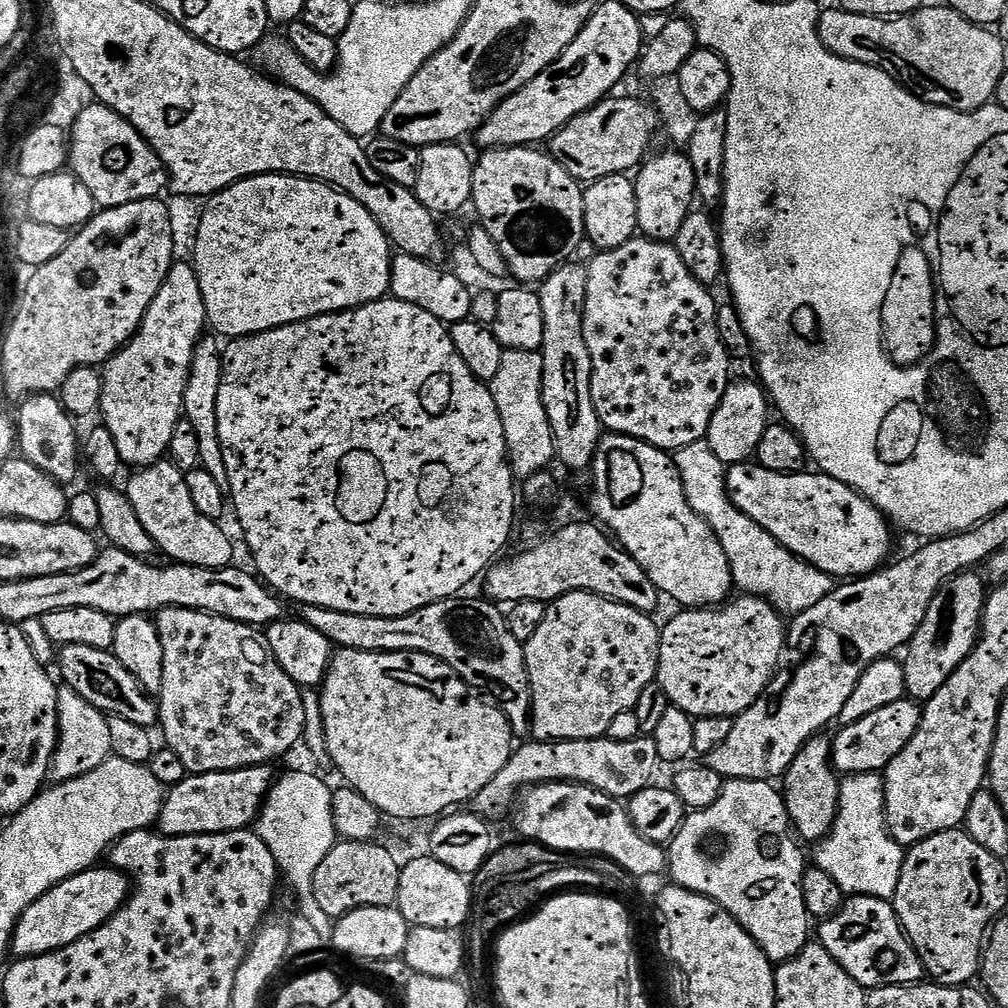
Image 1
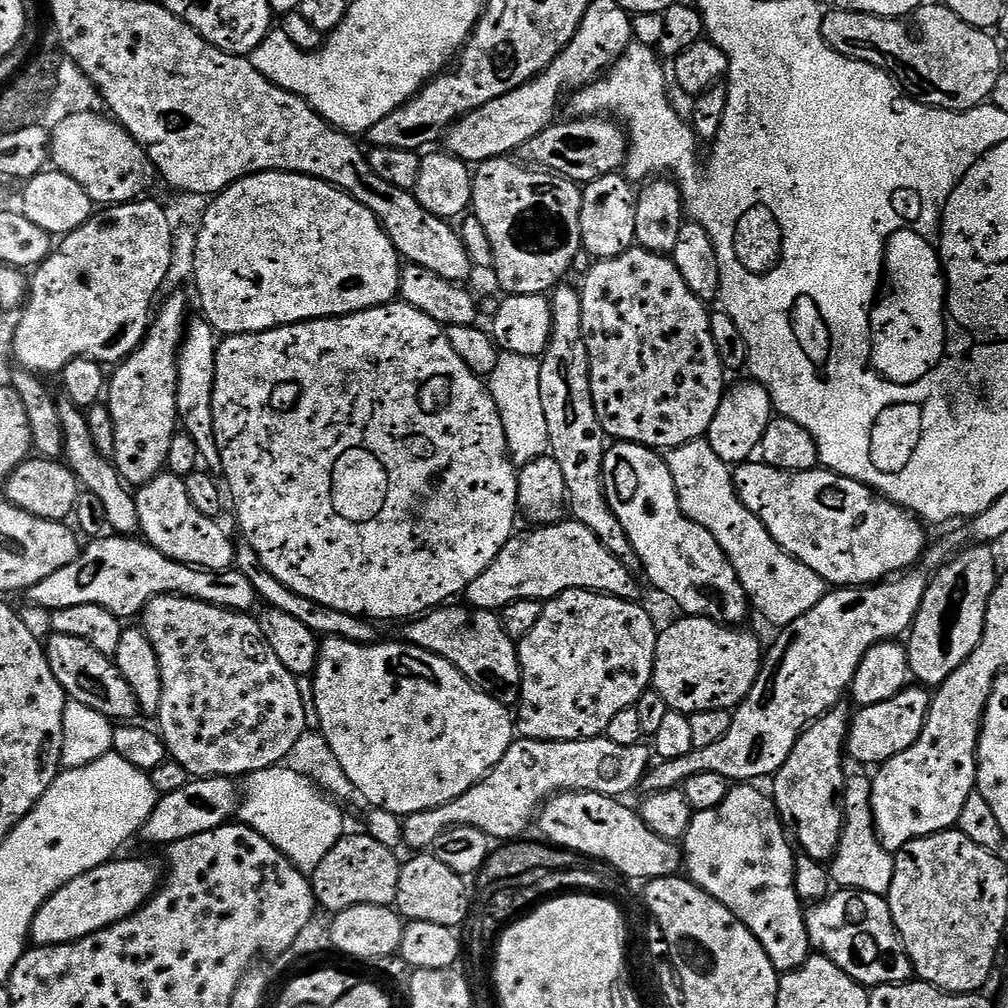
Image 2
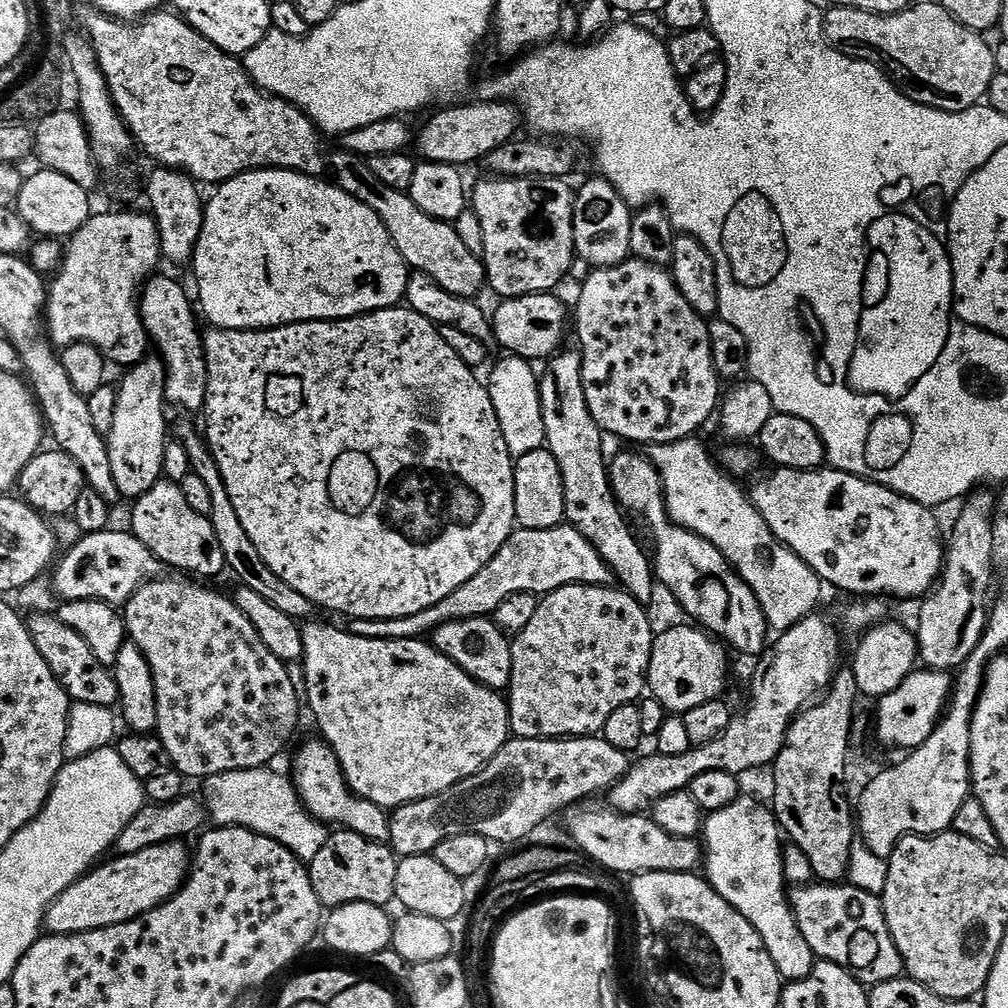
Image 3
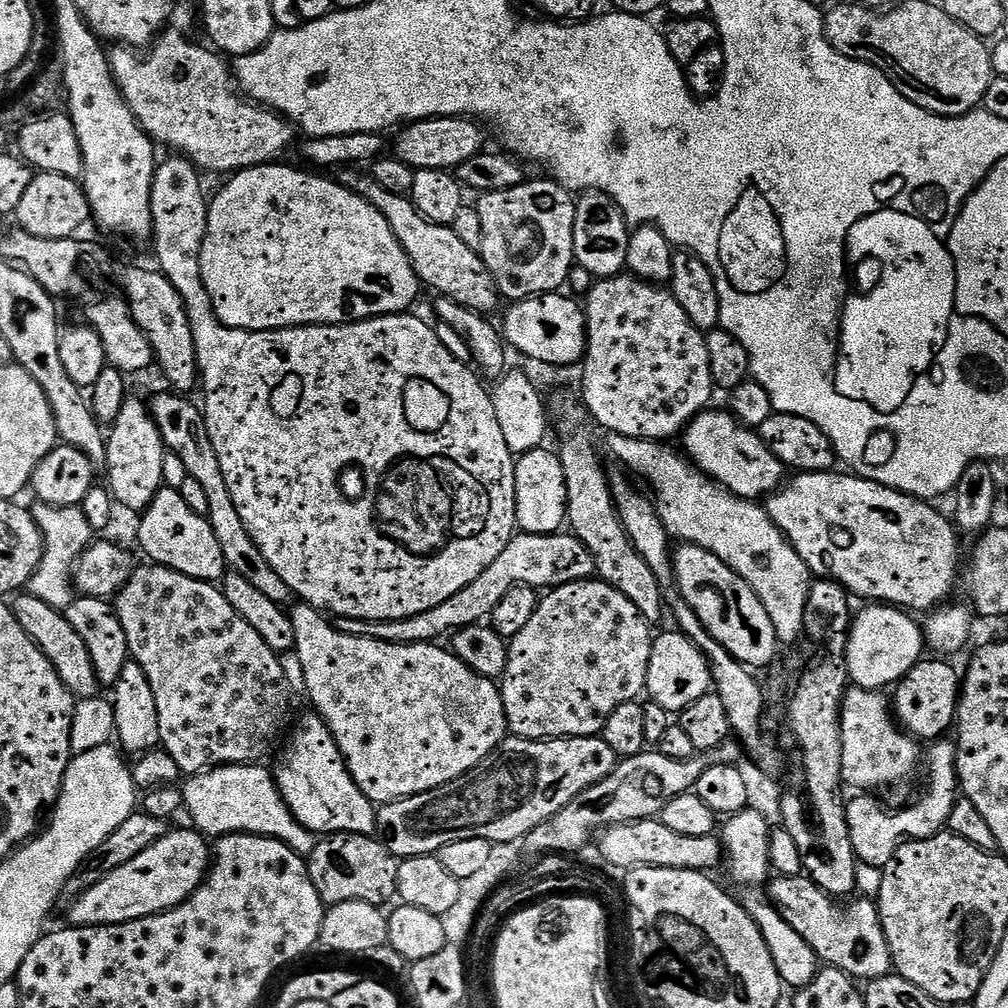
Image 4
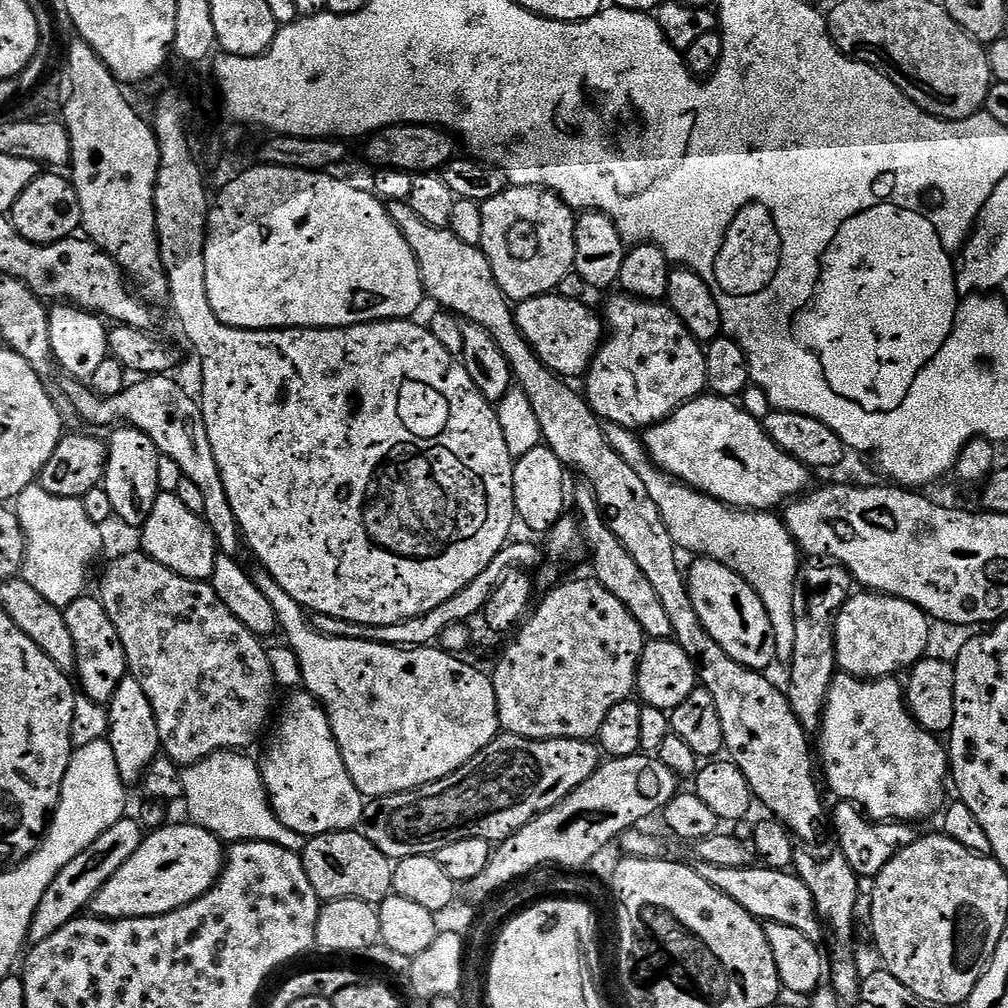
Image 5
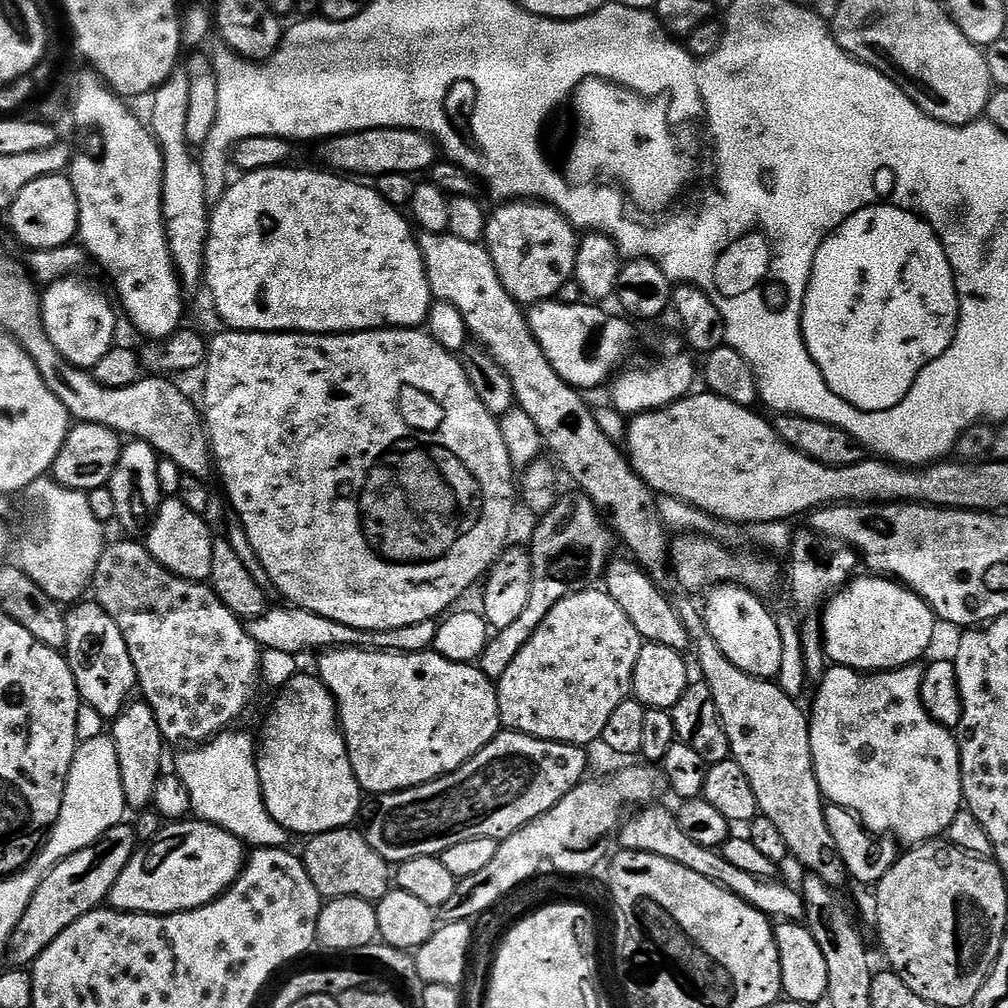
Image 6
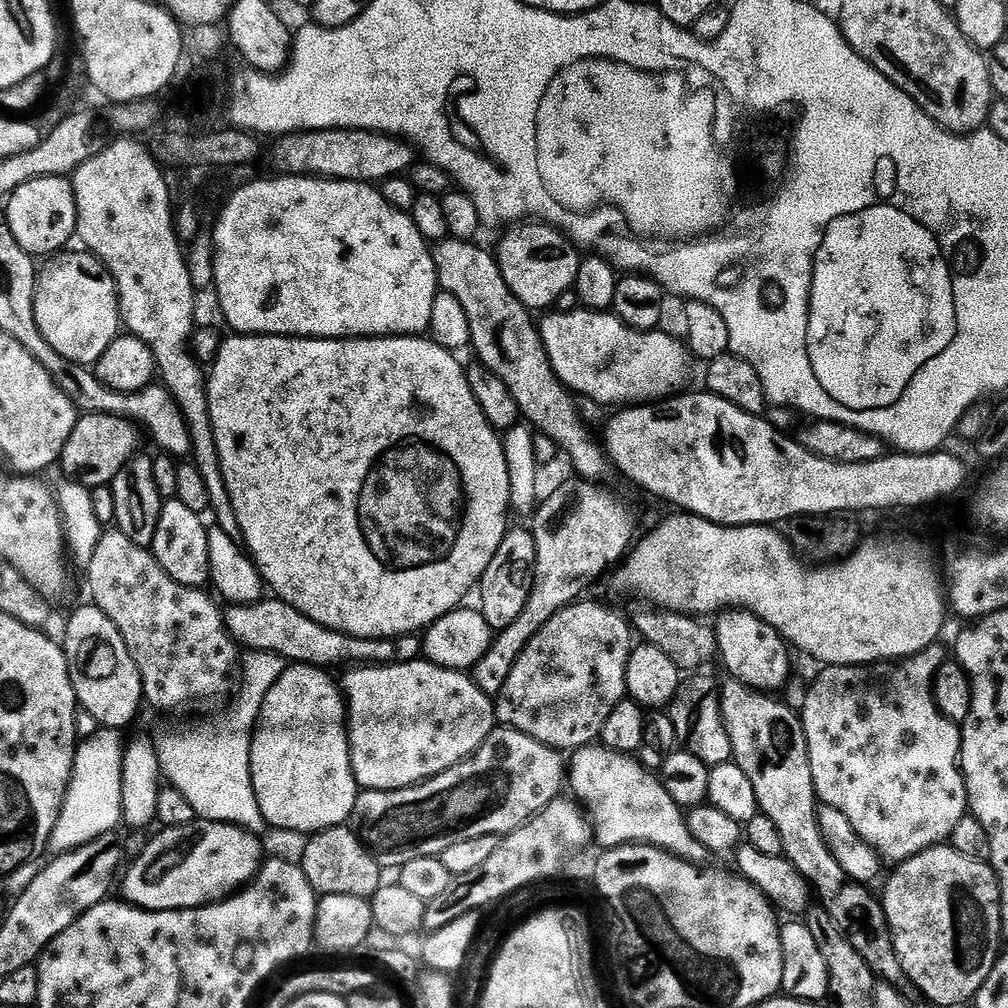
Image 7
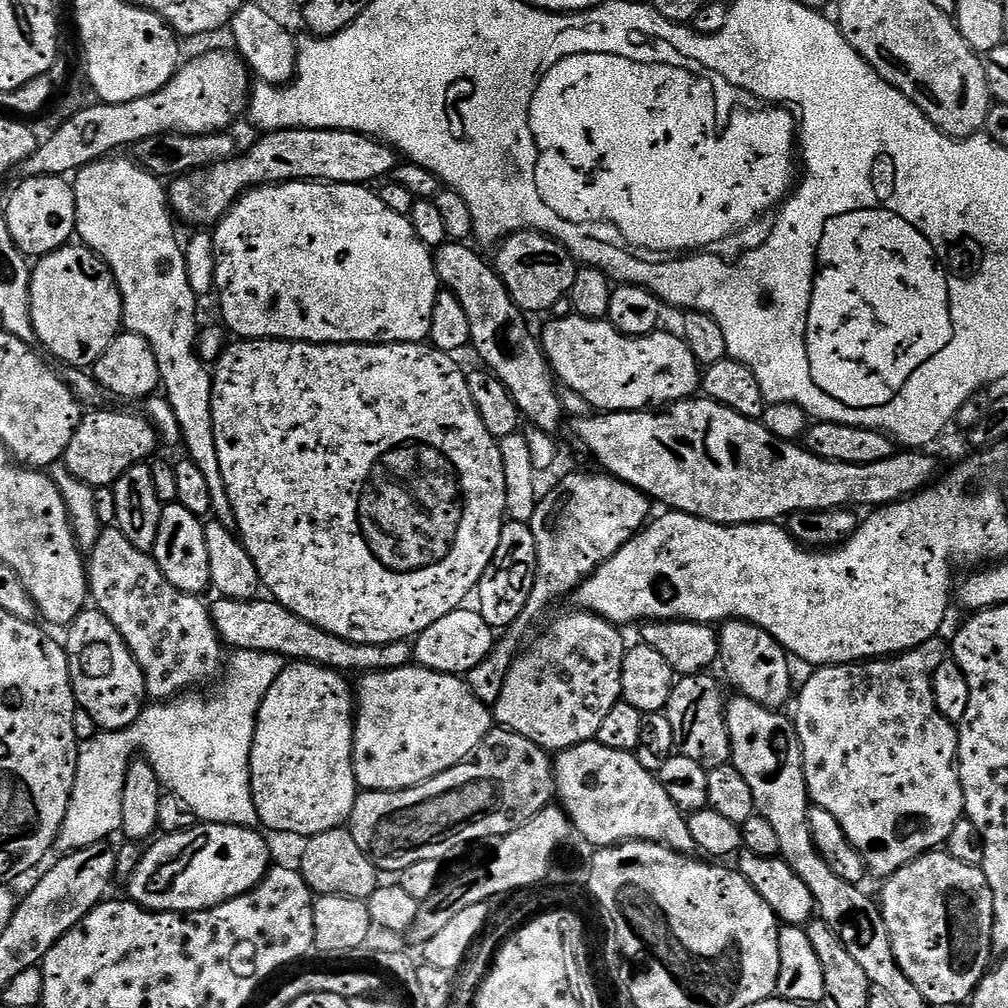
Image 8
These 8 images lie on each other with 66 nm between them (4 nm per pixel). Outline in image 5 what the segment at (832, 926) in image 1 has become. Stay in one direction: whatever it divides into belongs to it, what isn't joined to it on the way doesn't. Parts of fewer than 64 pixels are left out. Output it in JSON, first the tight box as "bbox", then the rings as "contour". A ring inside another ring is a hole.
{"bbox":[695,863,822,941],"contour":[[[697,863],[695,870],[699,876],[706,878],[706,882],[710,882],[710,886],[714,886],[714,890],[718,890],[722,894],[726,894],[726,898],[738,902],[738,906],[742,906],[742,910],[746,910],[757,920],[769,924],[790,926],[811,940],[819,941],[821,939],[822,925],[820,916],[816,913],[814,898],[807,888],[806,882],[802,882],[802,878],[797,876],[795,871],[763,866],[731,868],[730,866],[710,866],[702,863]]]}

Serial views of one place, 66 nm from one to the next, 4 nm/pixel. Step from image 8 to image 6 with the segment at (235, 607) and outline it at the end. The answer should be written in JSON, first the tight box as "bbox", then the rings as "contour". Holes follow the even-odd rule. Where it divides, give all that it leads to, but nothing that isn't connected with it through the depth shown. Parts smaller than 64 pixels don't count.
{"bbox":[247,606,436,654],"contour":[[[283,606],[269,607],[261,616],[247,621],[250,638],[264,650],[282,650],[293,654],[308,652],[311,648],[331,650],[334,648],[361,648],[367,652],[426,652],[436,642],[436,620],[418,622],[414,626],[402,626],[398,630],[358,630],[354,626],[342,626],[322,614],[307,612],[301,608]]]}

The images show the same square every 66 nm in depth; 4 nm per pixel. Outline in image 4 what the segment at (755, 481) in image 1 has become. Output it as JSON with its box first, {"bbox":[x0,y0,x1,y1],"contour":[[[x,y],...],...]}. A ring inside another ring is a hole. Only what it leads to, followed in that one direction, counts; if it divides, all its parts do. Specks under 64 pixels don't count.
{"bbox":[766,470,961,614],"contour":[[[844,470],[801,472],[793,475],[787,483],[777,488],[766,500],[766,509],[770,518],[780,528],[781,534],[792,544],[793,549],[801,556],[812,574],[820,578],[835,580],[837,584],[841,584],[853,597],[861,596],[864,602],[879,602],[881,604],[911,610],[913,613],[924,612],[923,614],[931,613],[933,609],[943,605],[951,597],[948,595],[955,590],[956,575],[960,572],[959,538],[961,539],[961,537],[958,535],[953,521],[949,517],[947,520],[938,509],[932,507],[936,506],[933,506],[929,501],[918,500],[914,496],[907,496],[905,492],[887,488],[873,480],[864,480],[861,476],[849,474]]]}

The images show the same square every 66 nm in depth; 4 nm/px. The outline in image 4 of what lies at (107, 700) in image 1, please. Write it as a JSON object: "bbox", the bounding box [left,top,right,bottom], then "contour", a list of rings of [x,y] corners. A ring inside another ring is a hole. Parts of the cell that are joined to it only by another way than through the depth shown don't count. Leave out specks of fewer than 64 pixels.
{"bbox":[11,594,102,700],"contour":[[[20,594],[15,597],[16,601],[11,601],[12,612],[18,618],[18,626],[26,630],[26,634],[46,654],[50,666],[62,678],[62,682],[68,687],[77,700],[89,700],[95,696],[100,696],[102,685],[96,677],[94,662],[90,662],[90,650],[86,650],[86,642],[82,642],[78,630],[70,626],[70,622],[64,617],[63,612],[56,612],[42,598],[34,598],[31,594]]]}

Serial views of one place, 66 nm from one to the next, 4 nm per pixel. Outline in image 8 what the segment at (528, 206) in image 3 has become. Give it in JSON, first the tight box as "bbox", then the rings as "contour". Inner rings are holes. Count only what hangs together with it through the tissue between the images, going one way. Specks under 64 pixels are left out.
{"bbox":[494,232,577,312],"contour":[[[514,232],[499,245],[500,253],[494,259],[496,273],[502,278],[510,298],[521,312],[544,312],[560,299],[567,297],[574,286],[577,261],[551,236],[542,232]]]}

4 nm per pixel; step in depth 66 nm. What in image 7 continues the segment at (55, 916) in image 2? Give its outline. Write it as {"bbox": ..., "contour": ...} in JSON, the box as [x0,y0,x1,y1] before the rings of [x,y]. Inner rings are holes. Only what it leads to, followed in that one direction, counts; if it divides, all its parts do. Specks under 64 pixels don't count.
{"bbox":[123,818,262,912],"contour":[[[199,818],[186,826],[164,828],[157,836],[153,835],[146,850],[142,850],[142,854],[131,861],[128,873],[127,868],[123,873],[123,899],[148,912],[177,912],[183,908],[202,908],[205,904],[215,904],[243,888],[259,871],[262,855],[256,840],[259,839],[245,828]]]}

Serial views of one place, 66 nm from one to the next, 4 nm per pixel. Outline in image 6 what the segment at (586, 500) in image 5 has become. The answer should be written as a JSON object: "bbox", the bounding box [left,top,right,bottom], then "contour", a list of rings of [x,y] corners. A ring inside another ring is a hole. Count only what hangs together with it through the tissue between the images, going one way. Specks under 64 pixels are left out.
{"bbox":[602,558,690,654],"contour":[[[616,558],[609,563],[602,576],[603,591],[607,592],[610,598],[614,598],[614,602],[618,602],[618,606],[622,606],[626,618],[630,618],[630,622],[634,622],[634,630],[638,630],[641,641],[670,646],[670,650],[681,654],[687,653],[690,648],[688,631],[686,626],[682,626],[675,603],[671,599],[668,601],[660,593],[660,588],[656,585],[659,583],[649,576],[639,564],[631,559],[628,560]]]}

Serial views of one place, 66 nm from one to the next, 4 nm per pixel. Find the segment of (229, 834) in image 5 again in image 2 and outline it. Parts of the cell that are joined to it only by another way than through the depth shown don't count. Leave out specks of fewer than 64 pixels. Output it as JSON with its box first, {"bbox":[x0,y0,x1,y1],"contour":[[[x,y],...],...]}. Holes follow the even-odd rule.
{"bbox":[238,766,346,874],"contour":[[[285,766],[267,768],[252,772],[243,777],[242,791],[238,796],[238,820],[248,828],[254,829],[270,846],[274,846],[299,872],[310,874],[322,863],[322,858],[334,850],[334,846],[346,834],[341,805],[325,794],[320,785],[302,773],[295,773]]]}

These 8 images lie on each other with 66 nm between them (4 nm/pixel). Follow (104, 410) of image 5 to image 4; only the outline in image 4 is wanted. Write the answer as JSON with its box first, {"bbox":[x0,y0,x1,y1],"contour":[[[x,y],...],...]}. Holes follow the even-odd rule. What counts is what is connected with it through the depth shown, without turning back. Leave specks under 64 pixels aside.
{"bbox":[150,390,294,606],"contour":[[[164,390],[161,396],[156,396],[150,400],[150,411],[152,421],[158,426],[160,436],[164,439],[164,447],[167,451],[178,454],[182,462],[186,462],[188,475],[197,479],[205,491],[207,502],[206,519],[214,530],[214,536],[218,538],[218,546],[222,546],[222,558],[225,565],[231,571],[242,574],[250,586],[255,586],[261,594],[266,594],[270,602],[281,606],[288,606],[293,603],[294,597],[290,586],[274,574],[274,566],[262,558],[262,550],[250,538],[249,532],[242,524],[242,518],[238,517],[238,510],[234,507],[233,499],[230,498],[230,490],[226,487],[225,475],[218,464],[218,456],[214,454],[213,443],[209,440],[209,432],[206,430],[203,411],[199,405],[188,401],[189,397],[184,394],[177,394],[172,390]]]}

